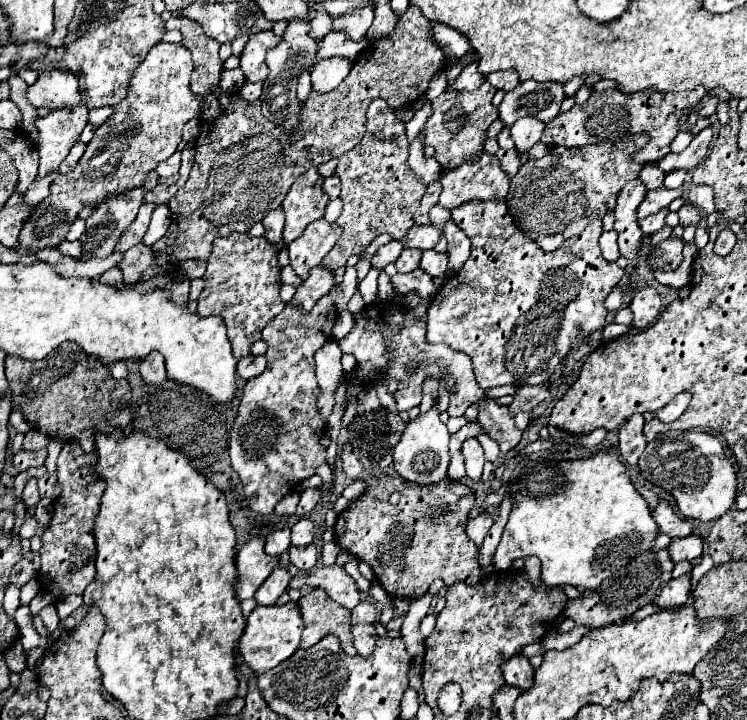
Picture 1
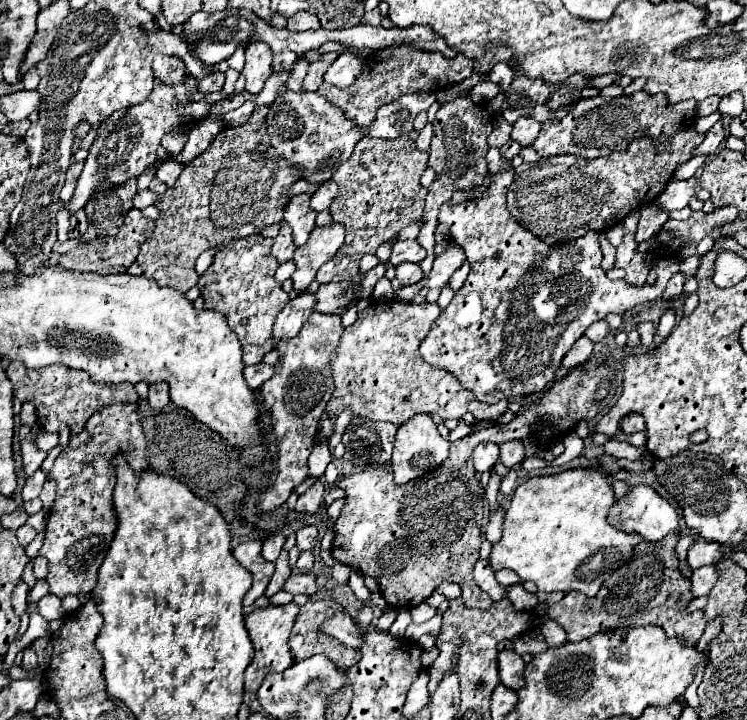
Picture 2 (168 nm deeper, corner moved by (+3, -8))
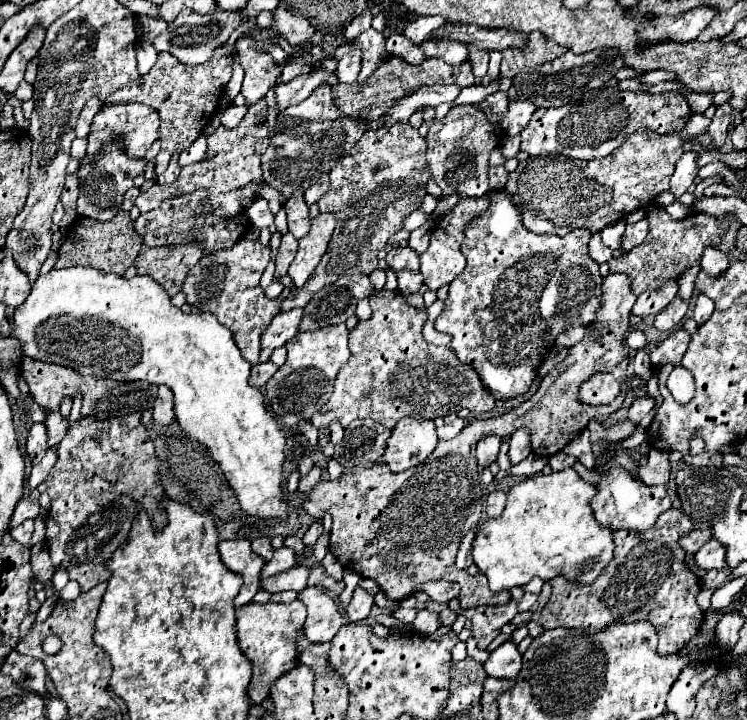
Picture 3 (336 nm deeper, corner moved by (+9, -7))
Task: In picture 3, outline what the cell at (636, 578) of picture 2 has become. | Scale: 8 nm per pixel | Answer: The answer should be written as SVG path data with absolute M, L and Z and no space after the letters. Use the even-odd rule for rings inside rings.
M672 507L662 513L646 533L634 533L630 529L614 531L616 547L608 567L590 585L578 585L576 581L566 581L566 577L554 577L554 581L550 581L550 601L542 611L532 613L532 621L544 629L582 627L588 633L604 631L614 623L650 621L658 634L658 653L678 653L694 633L698 633L704 621L704 611L696 603L702 585L686 567L686 551L678 543L684 533L694 529L694 519L682 513L682 509Z

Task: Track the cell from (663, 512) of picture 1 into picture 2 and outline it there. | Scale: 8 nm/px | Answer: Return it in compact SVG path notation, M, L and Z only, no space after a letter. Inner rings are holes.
M634 486L628 496L620 498L614 504L614 508L608 514L608 522L618 530L638 532L648 542L658 542L658 540L666 538L666 534L680 530L678 528L678 512L674 510L674 506L668 500L664 500L662 496L658 496L654 492L654 488L650 488L650 486Z

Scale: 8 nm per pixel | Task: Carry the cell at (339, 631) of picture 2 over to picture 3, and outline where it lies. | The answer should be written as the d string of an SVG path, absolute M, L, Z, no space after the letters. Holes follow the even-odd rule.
M306 587L298 593L298 599L308 607L308 617L304 623L304 635L312 643L332 641L342 627L342 613L334 599L320 587Z

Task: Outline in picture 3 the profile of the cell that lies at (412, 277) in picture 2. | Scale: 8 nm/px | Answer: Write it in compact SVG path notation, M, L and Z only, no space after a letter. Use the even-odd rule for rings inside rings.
M398 271L398 291L402 295L418 293L422 287L422 273L420 271Z

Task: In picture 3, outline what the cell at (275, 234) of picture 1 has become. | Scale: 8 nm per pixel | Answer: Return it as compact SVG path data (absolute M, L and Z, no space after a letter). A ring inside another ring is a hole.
M286 233L282 235L282 243L280 243L280 249L278 249L278 257L276 257L276 279L274 281L280 281L278 277L284 277L288 273L288 267L292 263L292 259L296 257L296 249L298 249L298 241Z

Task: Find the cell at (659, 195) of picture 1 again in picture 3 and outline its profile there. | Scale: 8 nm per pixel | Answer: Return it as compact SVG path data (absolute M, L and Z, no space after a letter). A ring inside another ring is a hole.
M688 151L682 155L682 159L676 163L676 171L670 179L670 191L674 193L674 197L678 199L682 193L686 193L686 189L694 183L694 179L698 177L700 167L696 165L694 159L694 151Z

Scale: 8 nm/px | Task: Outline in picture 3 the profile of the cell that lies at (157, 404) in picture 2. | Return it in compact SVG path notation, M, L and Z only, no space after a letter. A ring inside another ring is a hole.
M160 385L158 399L154 403L154 423L156 425L170 425L174 423L174 397L168 387Z

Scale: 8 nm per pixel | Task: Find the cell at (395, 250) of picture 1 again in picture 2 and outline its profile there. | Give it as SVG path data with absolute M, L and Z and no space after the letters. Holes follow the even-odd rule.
M380 262L366 274L356 274L354 278L340 284L322 284L316 292L316 312L324 314L344 314L352 308L360 298L370 298L374 284L384 278L386 262Z

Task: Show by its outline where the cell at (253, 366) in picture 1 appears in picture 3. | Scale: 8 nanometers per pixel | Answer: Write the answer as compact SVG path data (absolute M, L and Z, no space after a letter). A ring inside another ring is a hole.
M268 361L268 363L258 363L252 367L252 377L250 377L250 385L252 387L264 387L268 383L268 379L278 371L278 367Z

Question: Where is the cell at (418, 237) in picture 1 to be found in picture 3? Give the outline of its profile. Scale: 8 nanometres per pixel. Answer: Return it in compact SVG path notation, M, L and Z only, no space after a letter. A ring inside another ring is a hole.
M392 247L386 255L386 263L392 271L400 271L400 269L410 269L410 271L418 271L420 267L420 257L416 251L412 251L410 247Z

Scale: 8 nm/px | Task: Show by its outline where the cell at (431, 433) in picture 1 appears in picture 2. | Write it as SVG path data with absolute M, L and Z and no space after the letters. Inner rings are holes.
M418 414L406 424L402 424L396 432L394 440L394 452L392 452L392 472L394 472L394 482L396 484L406 484L414 478L424 476L428 470L438 468L446 458L448 458L448 448L450 442L444 440L438 434L438 428L434 420L428 414Z

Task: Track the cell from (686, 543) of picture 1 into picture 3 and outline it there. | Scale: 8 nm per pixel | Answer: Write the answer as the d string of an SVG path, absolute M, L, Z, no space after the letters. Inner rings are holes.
M708 541L698 553L696 553L696 563L702 569L722 569L726 567L726 553L718 541Z

